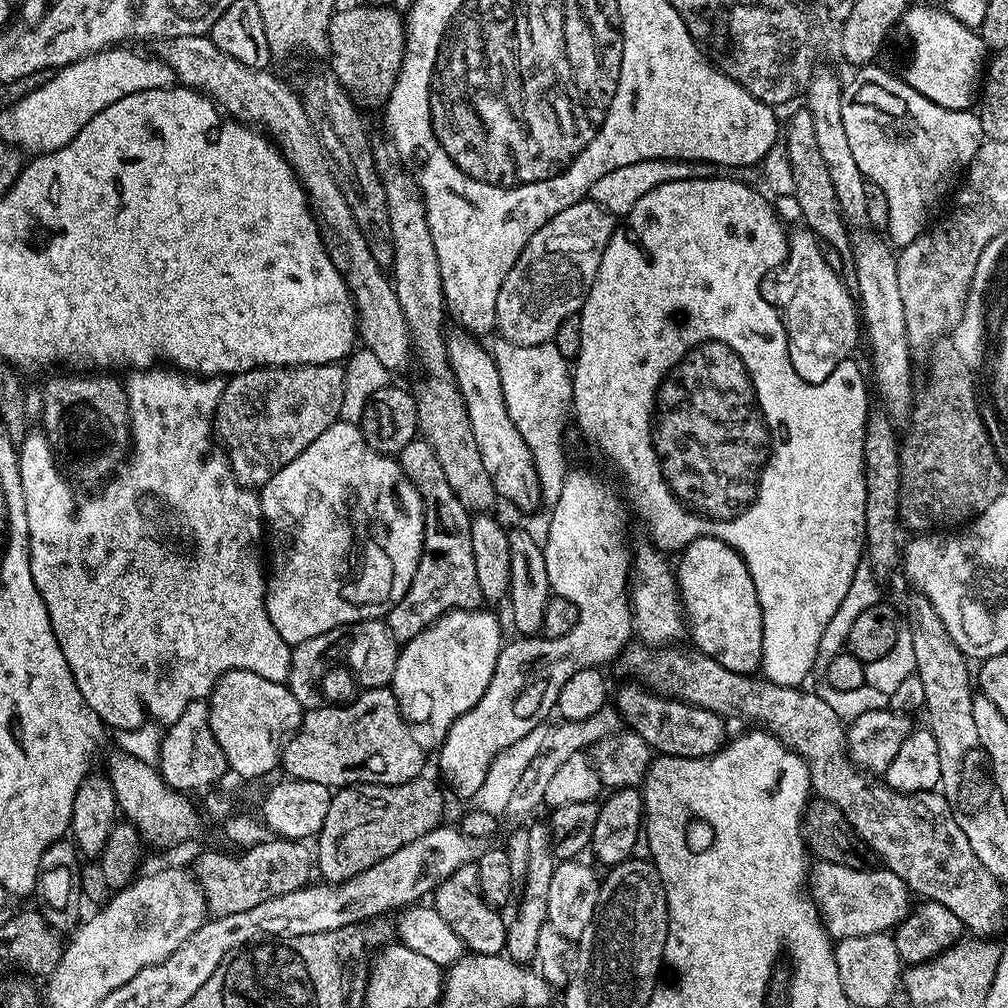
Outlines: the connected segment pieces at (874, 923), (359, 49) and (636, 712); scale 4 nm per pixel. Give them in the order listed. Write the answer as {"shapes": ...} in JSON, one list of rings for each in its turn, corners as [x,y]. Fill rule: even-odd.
{"shapes":[[[[834,862],[817,863],[810,872],[810,895],[820,909],[821,920],[830,920],[832,926],[838,922],[840,940],[888,932],[901,924],[910,911],[906,882],[883,866],[851,868]]],[[[360,4],[357,8],[344,8],[333,12],[328,31],[328,47],[330,49],[330,70],[338,78],[338,82],[357,105],[379,109],[388,103],[394,90],[394,82],[400,73],[406,51],[406,20],[392,8],[379,8],[376,4]]],[[[628,682],[617,696],[615,693],[614,707],[619,712],[621,721],[631,731],[637,732],[652,748],[653,753],[662,756],[685,756],[702,760],[714,755],[726,744],[725,717],[705,708],[694,708],[671,696],[660,696],[639,682]]]]}

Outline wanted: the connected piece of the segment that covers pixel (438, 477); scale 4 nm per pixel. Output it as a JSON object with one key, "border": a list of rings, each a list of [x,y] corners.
{"border":[[[414,439],[398,453],[398,459],[402,470],[408,475],[410,482],[424,500],[424,549],[420,555],[418,570],[414,570],[414,578],[406,594],[402,594],[400,601],[388,611],[386,617],[388,633],[397,642],[407,642],[418,634],[422,634],[422,630],[426,630],[447,612],[453,612],[456,608],[479,609],[484,595],[482,590],[478,590],[478,573],[474,571],[474,546],[470,546],[472,516],[468,509],[462,506],[454,490],[450,490],[450,482],[446,479],[446,473],[438,462],[438,454],[434,454],[434,446],[430,446],[430,442],[426,439]]]}

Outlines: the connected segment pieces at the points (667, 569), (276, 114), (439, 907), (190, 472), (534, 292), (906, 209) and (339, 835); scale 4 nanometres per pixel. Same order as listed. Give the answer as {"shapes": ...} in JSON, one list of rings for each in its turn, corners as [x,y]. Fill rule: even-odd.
{"shapes":[[[[645,542],[634,552],[634,583],[630,588],[634,632],[650,646],[675,645],[676,639],[686,632],[686,617],[676,587],[676,574],[673,565],[668,565],[667,559],[669,557],[651,542]]],[[[208,34],[169,36],[157,44],[160,45],[154,49],[155,55],[168,63],[183,87],[204,93],[231,119],[239,120],[241,124],[259,126],[280,149],[300,179],[300,185],[308,193],[310,207],[319,223],[327,231],[329,228],[336,239],[327,241],[328,257],[340,271],[356,303],[359,343],[372,351],[389,373],[396,374],[399,368],[406,367],[408,359],[411,361],[414,356],[412,334],[408,331],[408,323],[402,314],[393,281],[385,269],[384,272],[380,269],[383,268],[381,261],[372,253],[372,244],[358,222],[354,222],[354,214],[350,214],[350,206],[346,206],[346,198],[342,198],[342,190],[338,182],[334,182],[324,147],[316,137],[299,91],[295,87],[291,88],[286,81],[279,80],[268,68],[242,66],[238,58],[222,54]]],[[[476,863],[454,870],[454,874],[450,874],[450,878],[446,878],[446,882],[434,890],[435,896],[434,907],[438,914],[454,930],[469,953],[498,955],[505,951],[508,926],[505,917],[500,917],[501,913],[484,900]]],[[[168,366],[136,370],[129,376],[132,377],[126,380],[126,391],[130,417],[130,455],[123,467],[103,485],[104,496],[84,500],[81,504],[76,501],[71,488],[73,485],[66,476],[64,481],[63,474],[56,469],[58,461],[43,431],[29,430],[18,445],[22,498],[26,498],[30,570],[34,574],[34,586],[38,586],[42,602],[46,602],[46,610],[50,614],[58,646],[62,646],[62,654],[66,654],[66,662],[78,682],[78,690],[82,690],[82,698],[86,698],[90,710],[94,710],[101,722],[112,730],[141,728],[147,720],[161,726],[173,724],[182,714],[182,710],[190,706],[190,702],[211,696],[212,687],[224,672],[250,670],[262,678],[284,682],[287,681],[292,665],[292,648],[282,638],[282,634],[274,630],[266,610],[266,560],[265,557],[264,560],[260,557],[264,522],[260,497],[253,489],[240,487],[232,473],[228,456],[214,443],[213,420],[225,381],[220,378],[201,378],[196,374],[185,374]],[[120,500],[140,500],[140,504],[127,508]]],[[[591,198],[562,210],[530,238],[518,262],[506,274],[496,299],[495,331],[512,344],[538,346],[553,339],[566,318],[584,307],[590,286],[598,274],[602,254],[618,227],[617,217]]],[[[864,66],[852,81],[842,88],[842,124],[846,126],[846,138],[854,153],[854,162],[869,184],[882,186],[882,194],[890,202],[890,222],[886,236],[897,249],[906,247],[929,227],[928,215],[948,188],[948,183],[967,169],[974,154],[986,137],[979,115],[972,110],[950,110],[930,102],[914,86],[910,86],[895,71],[887,72],[877,66]]],[[[421,774],[401,784],[349,784],[333,791],[326,822],[322,822],[314,840],[314,864],[327,883],[341,884],[354,878],[362,870],[370,870],[374,862],[390,858],[394,850],[402,850],[414,838],[441,827],[446,792],[426,777]]]]}

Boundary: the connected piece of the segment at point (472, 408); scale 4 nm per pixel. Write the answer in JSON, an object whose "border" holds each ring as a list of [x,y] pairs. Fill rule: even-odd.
{"border":[[[459,326],[453,327],[453,329],[453,332],[449,331],[446,336],[448,342],[448,364],[452,367],[456,385],[462,394],[466,410],[470,414],[470,426],[474,426],[474,438],[478,442],[478,450],[482,454],[482,462],[486,466],[486,474],[492,476],[492,481],[496,487],[496,495],[501,501],[509,500],[514,507],[521,508],[524,512],[532,512],[539,504],[542,504],[538,470],[534,466],[534,458],[530,454],[530,446],[526,446],[522,434],[518,434],[518,426],[514,426],[514,422],[510,420],[510,414],[506,410],[506,402],[502,394],[502,378],[498,374],[498,368],[492,358],[491,351],[485,345],[483,348],[480,345],[483,343],[472,333],[464,331]]]}

